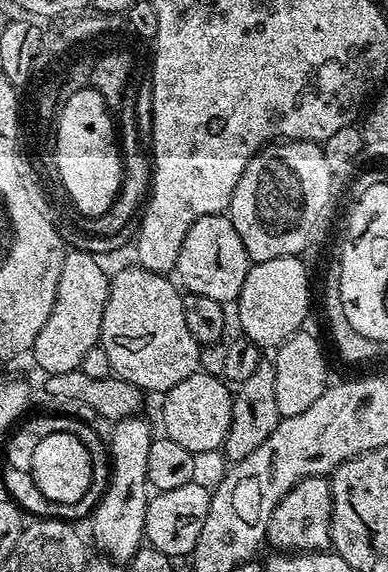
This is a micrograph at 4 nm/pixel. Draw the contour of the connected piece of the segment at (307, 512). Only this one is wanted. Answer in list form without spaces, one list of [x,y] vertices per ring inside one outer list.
[[[315,475],[295,483],[278,501],[274,513],[270,513],[267,542],[273,543],[280,553],[302,551],[327,551],[332,542],[332,485],[327,478]]]

